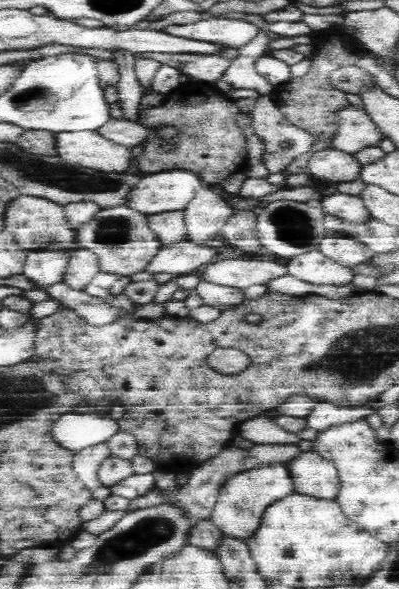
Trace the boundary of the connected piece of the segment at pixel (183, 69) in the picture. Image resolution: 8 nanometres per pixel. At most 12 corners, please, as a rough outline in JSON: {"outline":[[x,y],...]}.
{"outline":[[144,52],[136,59],[154,59],[183,76],[216,82],[230,59],[195,54]]}

